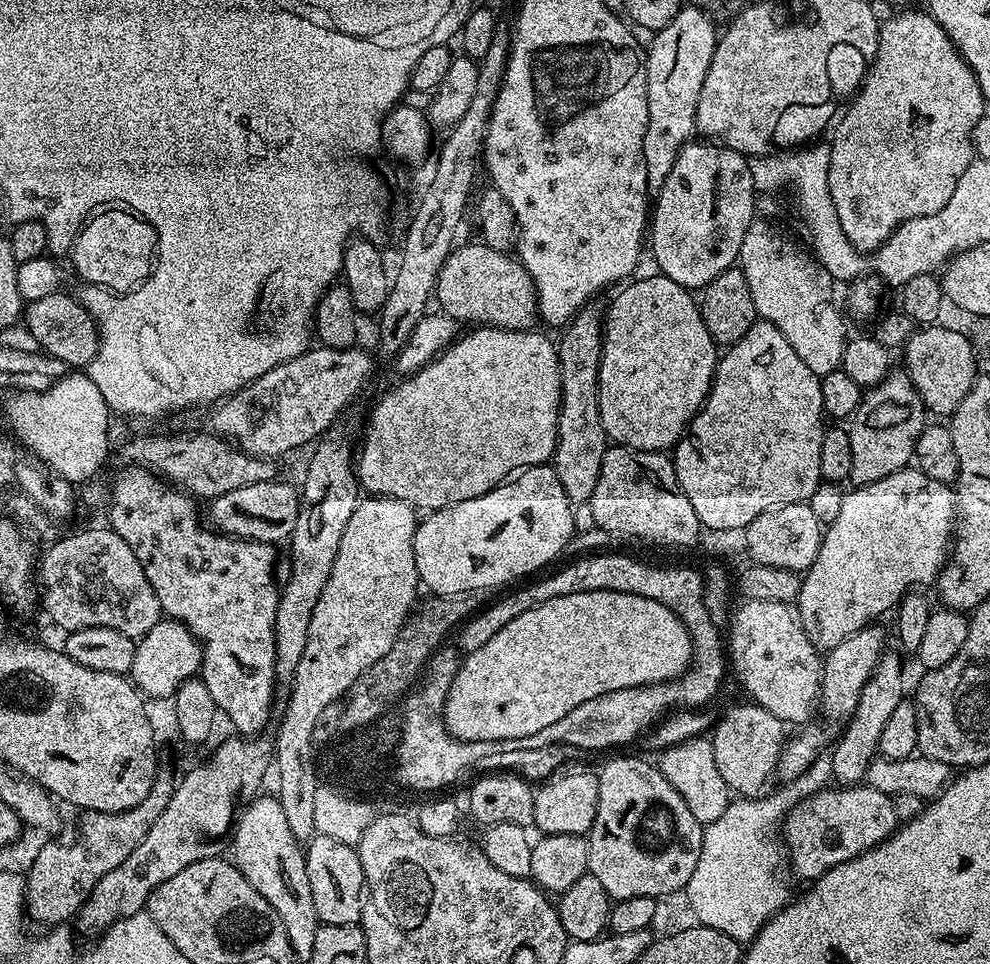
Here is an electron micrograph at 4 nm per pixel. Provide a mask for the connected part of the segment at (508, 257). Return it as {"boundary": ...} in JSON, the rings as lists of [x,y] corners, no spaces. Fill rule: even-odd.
{"boundary":[[[483,242],[476,244],[464,244],[453,247],[452,253],[446,258],[442,270],[436,279],[434,300],[439,311],[453,316],[458,322],[464,320],[468,326],[487,326],[489,328],[505,328],[515,332],[527,332],[537,323],[538,313],[536,310],[536,288],[532,285],[526,269],[520,265],[519,259],[508,252],[499,252],[491,249]]]}

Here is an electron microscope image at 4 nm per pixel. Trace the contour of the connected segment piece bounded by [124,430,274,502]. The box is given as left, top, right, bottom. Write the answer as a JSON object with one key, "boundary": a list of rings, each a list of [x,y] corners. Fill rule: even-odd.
{"boundary":[[[203,430],[197,436],[136,436],[124,448],[129,465],[147,468],[167,483],[199,498],[211,502],[216,497],[254,482],[273,479],[274,472],[267,459],[247,456],[229,441]]]}

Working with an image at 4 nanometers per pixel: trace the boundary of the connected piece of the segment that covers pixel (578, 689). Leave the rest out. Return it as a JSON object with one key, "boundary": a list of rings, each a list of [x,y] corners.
{"boundary":[[[590,590],[578,594],[562,594],[550,598],[544,604],[533,608],[525,608],[518,618],[506,622],[490,642],[479,647],[474,653],[463,657],[457,676],[453,678],[448,696],[442,701],[442,715],[448,733],[460,740],[514,740],[519,741],[530,734],[538,734],[538,730],[546,730],[546,726],[554,726],[558,718],[566,718],[574,706],[582,706],[582,702],[590,702],[590,698],[598,698],[602,694],[610,694],[614,690],[627,688],[645,688],[648,684],[663,684],[670,680],[678,680],[688,671],[692,663],[692,636],[686,626],[676,617],[673,608],[662,606],[662,602],[654,602],[654,598],[646,598],[638,594],[622,594],[614,590]]]}

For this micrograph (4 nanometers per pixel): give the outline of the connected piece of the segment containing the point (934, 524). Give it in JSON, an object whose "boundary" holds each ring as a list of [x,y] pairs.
{"boundary":[[[909,466],[900,472],[890,474],[886,478],[882,478],[878,482],[870,482],[869,484],[861,484],[853,487],[851,490],[845,491],[842,498],[842,511],[838,513],[838,518],[834,518],[834,522],[827,525],[823,529],[820,537],[820,549],[818,550],[818,558],[814,558],[814,562],[809,566],[808,571],[803,573],[800,582],[800,593],[796,595],[794,601],[794,611],[804,627],[805,634],[810,638],[810,642],[818,650],[827,650],[838,646],[838,642],[842,642],[846,638],[850,638],[850,634],[854,634],[858,630],[869,627],[879,618],[883,612],[891,613],[899,604],[900,599],[908,592],[919,589],[920,584],[935,585],[936,580],[940,576],[940,572],[944,568],[944,564],[948,561],[948,553],[950,545],[954,539],[954,529],[956,526],[956,493],[951,487],[942,482],[934,482],[934,478],[930,478],[926,474],[922,474],[919,468]]]}

